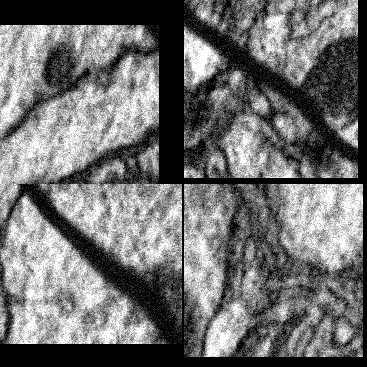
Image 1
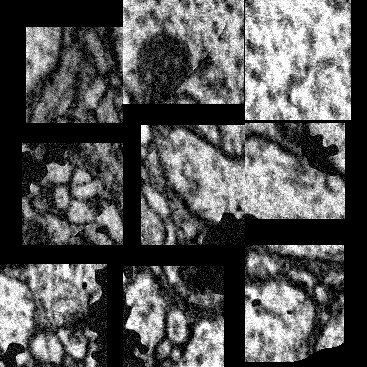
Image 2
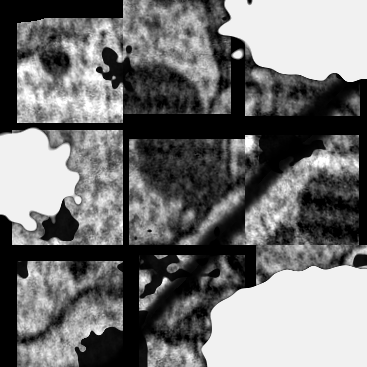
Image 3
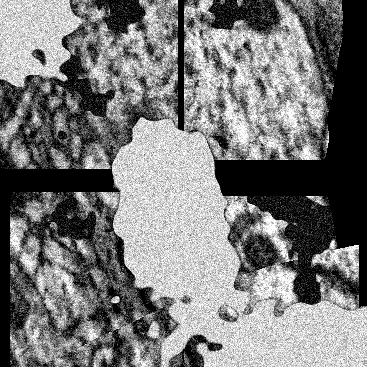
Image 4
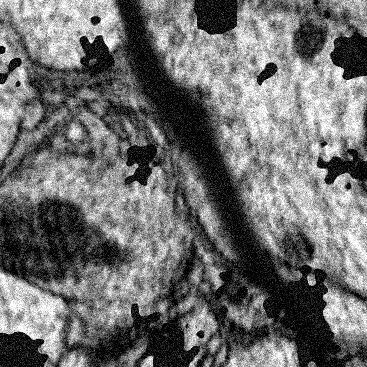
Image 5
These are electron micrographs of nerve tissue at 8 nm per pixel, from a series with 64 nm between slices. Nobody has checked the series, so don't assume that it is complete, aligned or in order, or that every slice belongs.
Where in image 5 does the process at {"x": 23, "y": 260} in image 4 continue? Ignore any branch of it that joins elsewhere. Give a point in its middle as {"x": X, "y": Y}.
{"x": 106, "y": 140}

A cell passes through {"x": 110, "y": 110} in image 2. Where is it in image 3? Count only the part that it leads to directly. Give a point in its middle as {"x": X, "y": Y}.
{"x": 266, "y": 81}

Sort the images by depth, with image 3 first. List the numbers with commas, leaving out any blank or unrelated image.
3, 5, 1, 2, 4

